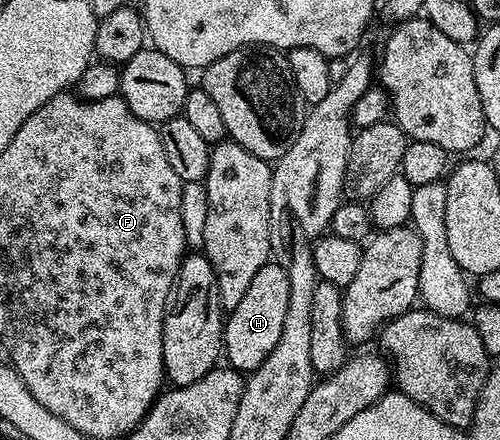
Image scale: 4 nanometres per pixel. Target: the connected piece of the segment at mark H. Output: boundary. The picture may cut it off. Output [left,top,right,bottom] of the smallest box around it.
[223,262,290,374]

